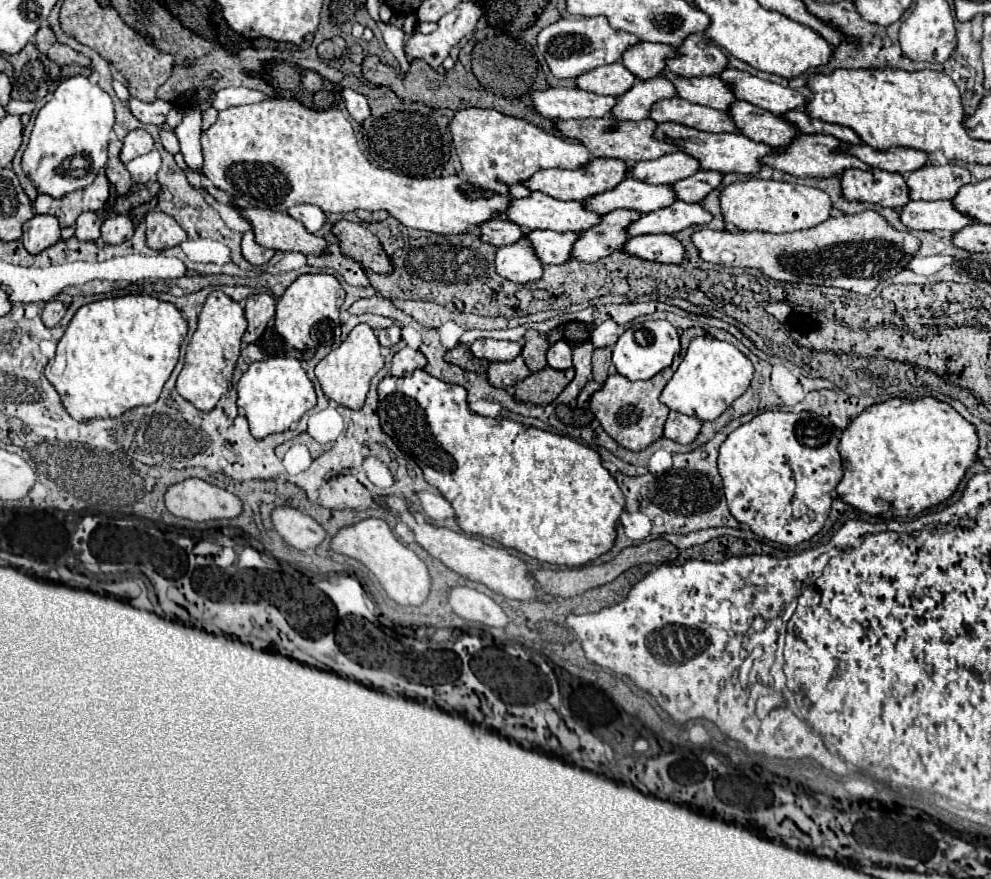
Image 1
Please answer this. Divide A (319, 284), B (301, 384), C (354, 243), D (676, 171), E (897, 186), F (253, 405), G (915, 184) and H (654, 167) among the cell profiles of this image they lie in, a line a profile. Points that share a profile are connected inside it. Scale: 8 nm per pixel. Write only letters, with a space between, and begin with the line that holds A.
A
B F
C
D H
E
G

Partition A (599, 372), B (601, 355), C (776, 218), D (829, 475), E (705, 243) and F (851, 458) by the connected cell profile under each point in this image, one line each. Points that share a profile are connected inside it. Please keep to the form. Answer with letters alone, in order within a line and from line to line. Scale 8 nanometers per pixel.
A B
C
D
E
F

